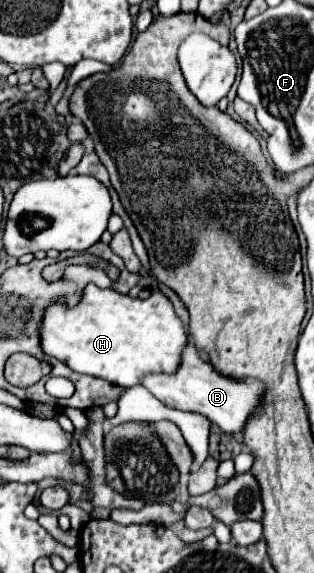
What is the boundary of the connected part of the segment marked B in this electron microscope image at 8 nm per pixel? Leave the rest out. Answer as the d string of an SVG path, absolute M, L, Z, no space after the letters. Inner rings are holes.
M187 343L181 353L181 367L173 375L145 375L141 379L141 385L157 397L163 405L179 409L179 411L191 411L191 413L201 413L205 415L215 427L219 427L225 433L241 433L245 421L257 407L257 403L263 399L265 385L259 383L257 379L229 379L223 377L213 369L211 363L203 361L199 351L195 349L193 343Z

